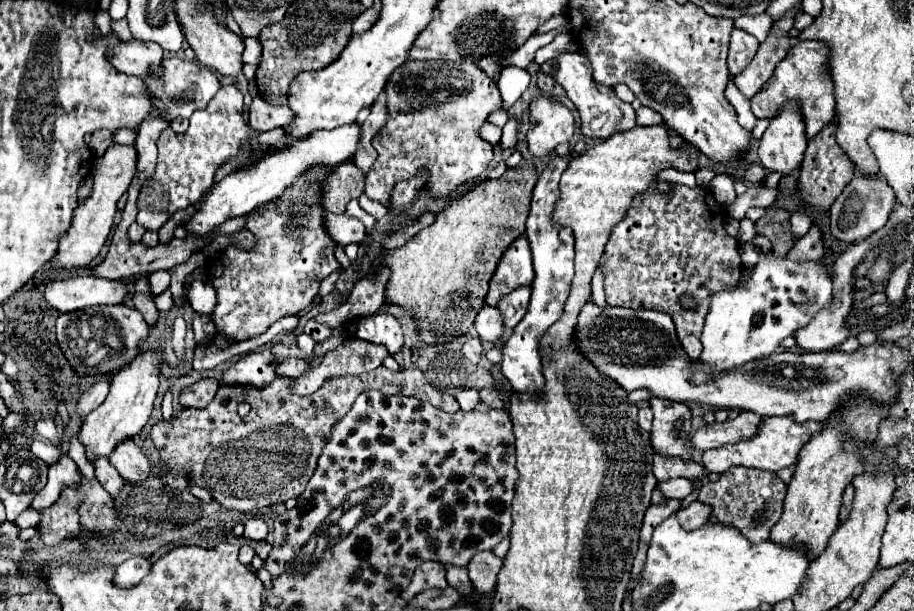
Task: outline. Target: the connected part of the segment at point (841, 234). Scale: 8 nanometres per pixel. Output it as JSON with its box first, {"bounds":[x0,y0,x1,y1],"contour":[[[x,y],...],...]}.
{"bounds":[830,174,894,242],"contour":[[[856,174],[830,208],[830,220],[832,220],[830,232],[840,242],[860,242],[886,224],[892,208],[894,208],[894,194],[882,176],[870,180],[862,174]]]}

